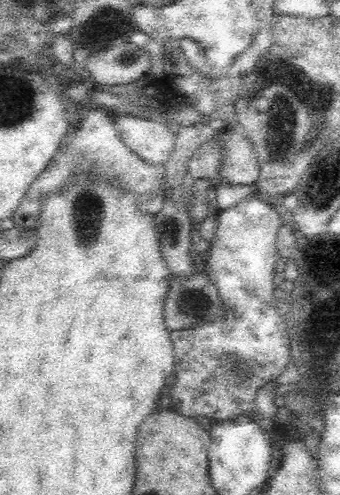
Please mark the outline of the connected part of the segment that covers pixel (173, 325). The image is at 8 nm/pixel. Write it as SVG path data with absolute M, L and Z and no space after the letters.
M202 272L194 273L192 277L178 277L171 274L170 288L164 306L164 320L166 329L170 332L191 330L194 326L210 322L225 314L224 302L219 296L217 287Z

